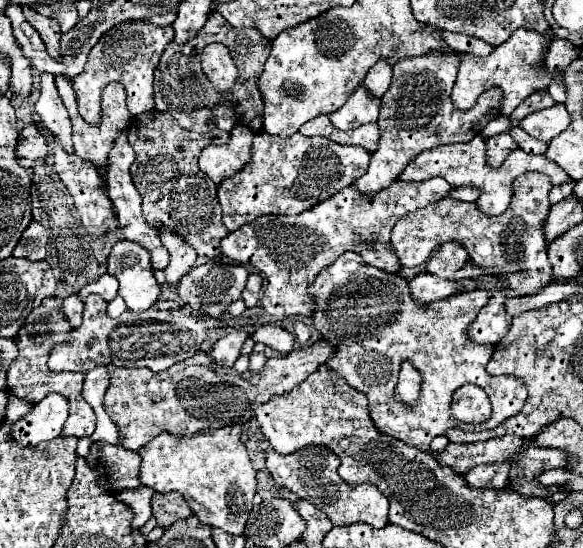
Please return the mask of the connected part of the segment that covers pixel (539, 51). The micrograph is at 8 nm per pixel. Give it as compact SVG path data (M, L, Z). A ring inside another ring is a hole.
M517 29L509 37L509 41L505 41L503 45L497 45L493 49L493 53L487 57L477 57L473 53L463 55L463 63L461 63L459 73L457 73L457 83L455 83L453 93L451 93L453 105L461 111L469 111L483 91L497 85L503 89L500 114L510 116L513 110L531 93L547 90L551 81L545 64L545 56L549 49L548 39L547 35L539 35L535 31Z

